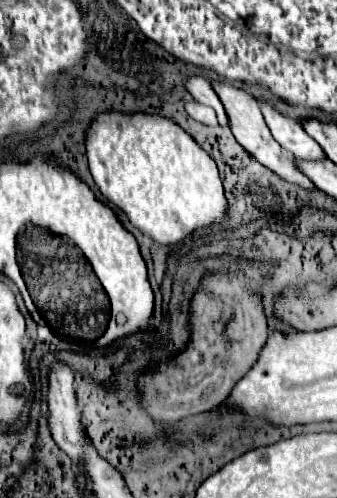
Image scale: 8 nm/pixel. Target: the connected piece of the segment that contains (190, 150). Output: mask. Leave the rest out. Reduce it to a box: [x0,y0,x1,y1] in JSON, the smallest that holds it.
[86,114,228,246]

